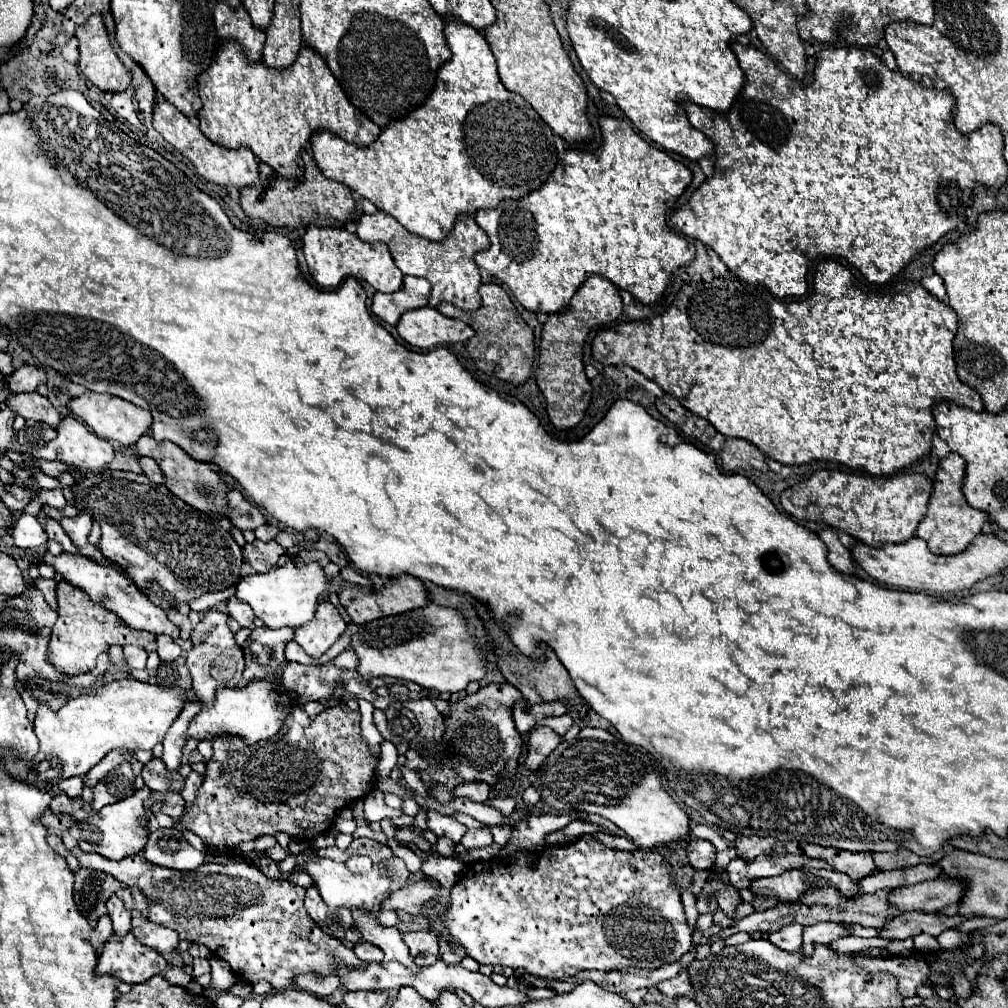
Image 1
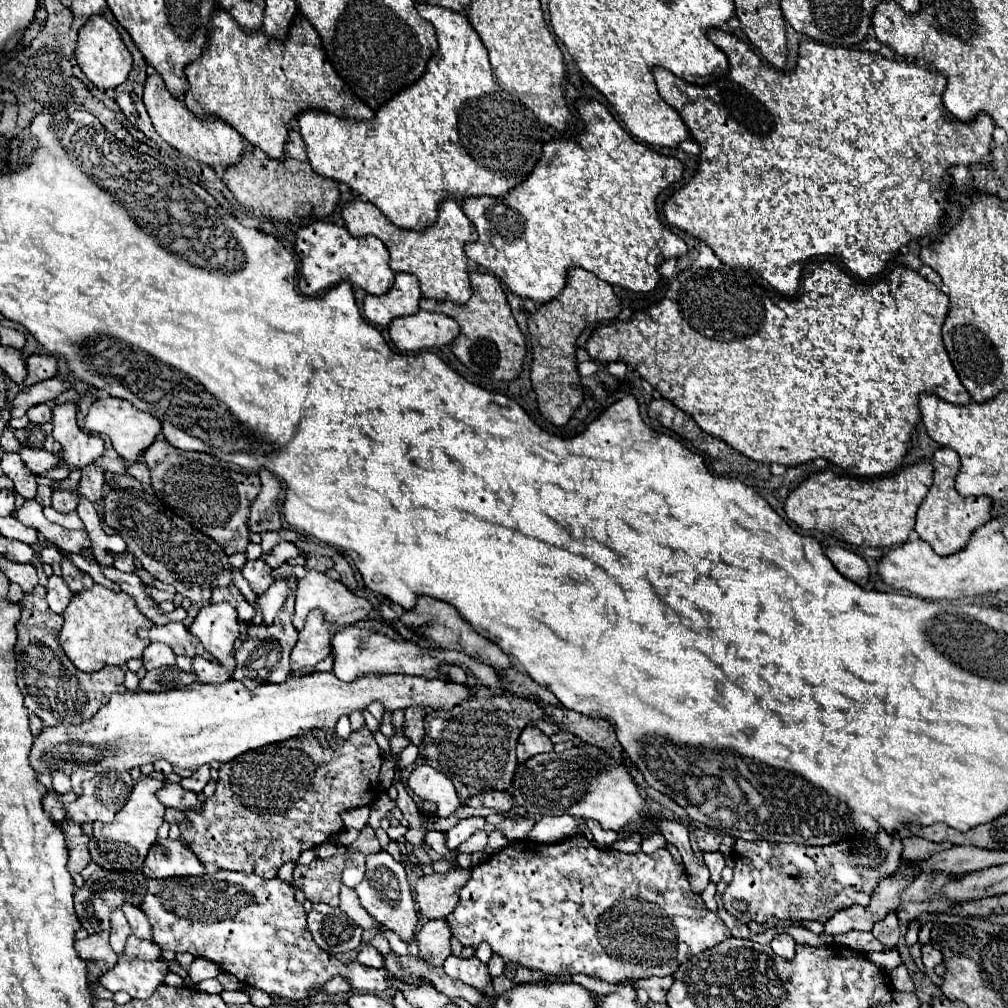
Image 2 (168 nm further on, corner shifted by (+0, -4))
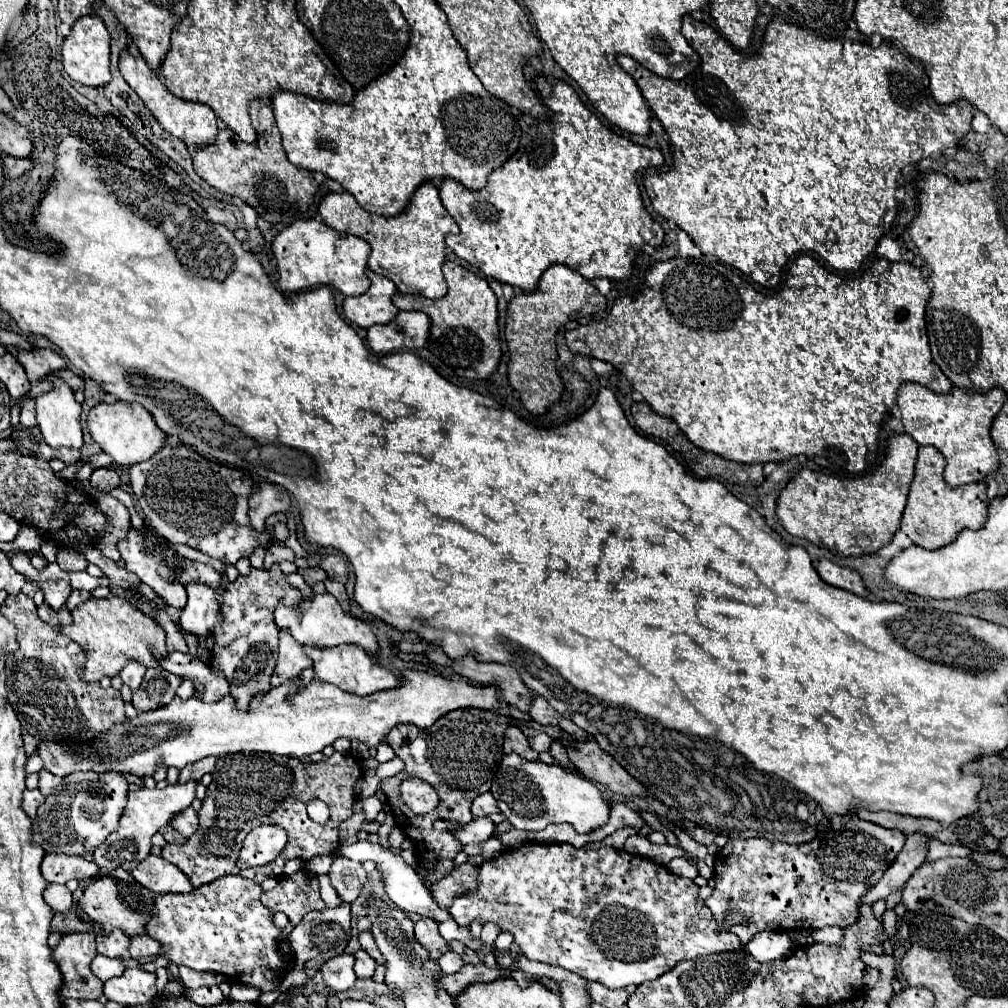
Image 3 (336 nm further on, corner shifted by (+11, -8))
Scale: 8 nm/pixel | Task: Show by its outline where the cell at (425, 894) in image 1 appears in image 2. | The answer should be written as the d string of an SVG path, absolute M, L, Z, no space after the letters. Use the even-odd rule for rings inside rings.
M468 869L450 871L448 875L444 875L444 873L432 873L432 875L420 877L416 881L416 903L418 903L420 915L426 917L426 919L446 919L448 913L452 913L452 909L456 907L458 893L464 887L464 881L468 881Z

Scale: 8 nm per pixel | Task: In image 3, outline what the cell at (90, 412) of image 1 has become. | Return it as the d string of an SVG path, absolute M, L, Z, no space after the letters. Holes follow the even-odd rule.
M99 403L89 411L89 431L99 447L113 457L117 465L133 465L153 457L165 443L165 433L153 421L153 415L139 403Z

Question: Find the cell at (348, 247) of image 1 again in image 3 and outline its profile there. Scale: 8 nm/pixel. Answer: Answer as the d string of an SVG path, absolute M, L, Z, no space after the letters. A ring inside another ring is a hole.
M301 219L277 233L271 243L271 249L277 261L277 283L281 291L299 293L319 285L327 285L341 291L343 295L361 295L365 289L369 289L365 269L371 247L365 239L357 235L339 233L317 219Z

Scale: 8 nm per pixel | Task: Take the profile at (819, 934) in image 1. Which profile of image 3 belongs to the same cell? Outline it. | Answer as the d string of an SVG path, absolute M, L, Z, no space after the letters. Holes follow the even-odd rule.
M923 833L907 835L907 843L897 855L895 863L885 871L881 881L873 889L869 889L869 893L861 899L861 905L865 903L873 905L875 901L887 899L891 893L899 891L909 881L909 877L915 873L915 869L927 859L927 845L929 845L927 835Z

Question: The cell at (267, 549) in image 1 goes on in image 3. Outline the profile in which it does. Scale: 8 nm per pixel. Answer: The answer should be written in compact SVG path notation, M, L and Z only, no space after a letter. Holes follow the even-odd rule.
M273 545L267 547L265 553L265 569L269 569L273 564L280 564L284 561L293 562L295 560L295 553L285 545Z

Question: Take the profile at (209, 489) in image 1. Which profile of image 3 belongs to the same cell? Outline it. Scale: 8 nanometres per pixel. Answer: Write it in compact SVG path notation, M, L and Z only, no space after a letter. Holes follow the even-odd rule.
M165 445L161 451L157 451L151 459L143 463L135 463L129 469L131 475L131 487L135 493L135 499L147 517L151 529L165 537L171 543L185 543L213 559L219 559L223 565L235 565L241 557L251 557L255 547L265 547L275 537L271 533L255 533L249 517L247 517L247 501L251 497L251 483L253 479L243 475L237 469L231 469L227 465L209 461L201 457L195 449L187 445Z

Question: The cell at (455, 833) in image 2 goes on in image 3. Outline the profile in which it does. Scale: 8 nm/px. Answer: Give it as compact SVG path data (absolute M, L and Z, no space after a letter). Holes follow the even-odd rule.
M475 817L469 825L463 825L453 833L463 845L467 843L483 843L495 833L495 823L489 817Z

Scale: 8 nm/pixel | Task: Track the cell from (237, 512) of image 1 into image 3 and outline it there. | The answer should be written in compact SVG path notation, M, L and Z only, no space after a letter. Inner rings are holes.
M259 483L259 491L249 499L249 519L253 529L265 531L265 521L273 513L287 511L291 505L291 497L283 487L273 483Z

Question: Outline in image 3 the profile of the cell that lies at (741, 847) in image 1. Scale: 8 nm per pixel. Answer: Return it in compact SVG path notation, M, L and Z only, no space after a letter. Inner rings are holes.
M835 815L829 821L829 831L811 839L809 843L787 845L779 841L765 841L763 837L753 839L729 839L715 855L715 889L713 895L705 901L711 909L713 919L723 925L723 911L739 909L753 911L753 921L743 927L729 927L741 943L745 945L759 931L811 931L821 927L849 927L857 921L857 907L861 897L881 879L887 867L895 861L897 853L905 845L905 835L897 829L885 829L871 821L863 821L857 815ZM823 849L823 869L817 861L817 853Z

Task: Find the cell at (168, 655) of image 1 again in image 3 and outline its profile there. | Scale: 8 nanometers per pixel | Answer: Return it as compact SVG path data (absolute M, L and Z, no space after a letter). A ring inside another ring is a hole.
M129 661L129 665L125 665L125 669L119 673L121 675L121 679L123 679L123 683L125 685L129 685L133 691L141 685L141 681L143 681L143 675L145 675L145 665L141 665L141 663L137 663L137 661Z

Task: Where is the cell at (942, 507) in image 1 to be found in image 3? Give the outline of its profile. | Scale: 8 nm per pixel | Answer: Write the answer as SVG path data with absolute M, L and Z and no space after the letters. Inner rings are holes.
M919 447L915 479L909 489L907 507L901 519L901 531L919 547L937 549L949 545L961 529L978 530L987 519L987 483L977 481L961 487L949 487L943 479L945 459L935 447Z

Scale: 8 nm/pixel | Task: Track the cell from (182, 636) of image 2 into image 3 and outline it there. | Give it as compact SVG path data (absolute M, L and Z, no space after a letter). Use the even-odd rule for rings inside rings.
M171 653L167 659L161 659L161 667L173 675L187 677L195 685L195 693L205 703L215 703L229 695L229 685L225 677L215 675L209 665L205 665L201 659L191 657L189 653Z

